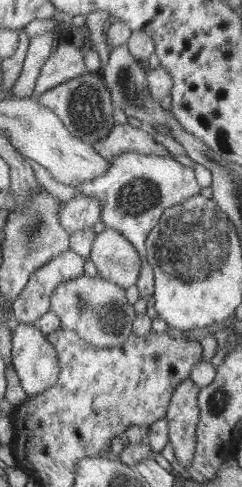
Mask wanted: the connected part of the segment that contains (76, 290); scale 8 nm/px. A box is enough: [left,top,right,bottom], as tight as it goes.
[50,275,134,347]

